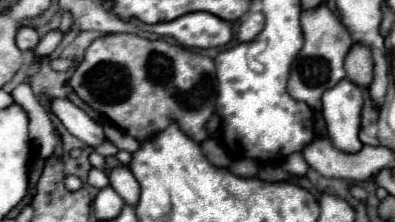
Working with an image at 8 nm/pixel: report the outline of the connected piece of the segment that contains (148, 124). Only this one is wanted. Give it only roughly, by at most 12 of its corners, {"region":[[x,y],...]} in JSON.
{"region":[[109,34],[71,86],[139,142],[177,122],[201,144],[215,62]]}

